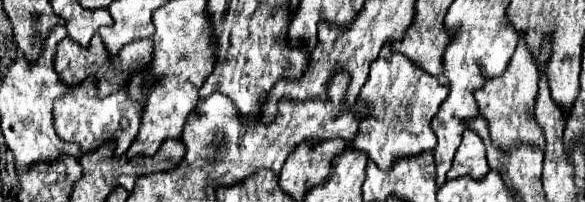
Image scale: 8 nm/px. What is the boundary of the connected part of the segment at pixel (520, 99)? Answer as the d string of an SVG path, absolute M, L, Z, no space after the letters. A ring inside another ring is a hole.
M522 38L518 40L516 52L502 76L498 78L486 76L486 78L488 80L484 82L484 86L474 92L474 98L480 108L480 114L488 120L492 142L504 150L516 144L536 144L544 148L542 128L540 124L536 124L536 118L532 116L532 108L534 108L536 92L538 92L538 68L536 68L536 58L528 50L526 40Z

